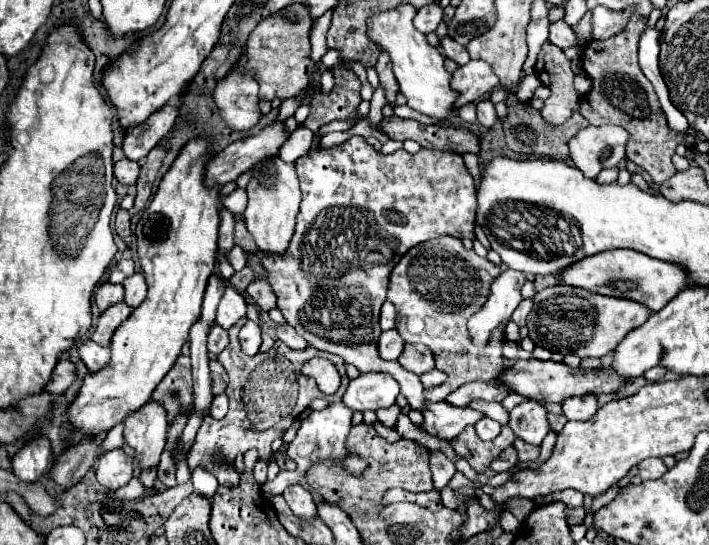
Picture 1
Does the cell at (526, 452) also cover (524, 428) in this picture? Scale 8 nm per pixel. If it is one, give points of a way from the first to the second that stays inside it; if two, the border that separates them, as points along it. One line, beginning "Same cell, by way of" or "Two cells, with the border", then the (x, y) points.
Two cells, with the border (517, 437), (522, 438), (522, 440), (528, 442), (528, 444), (540, 446)

